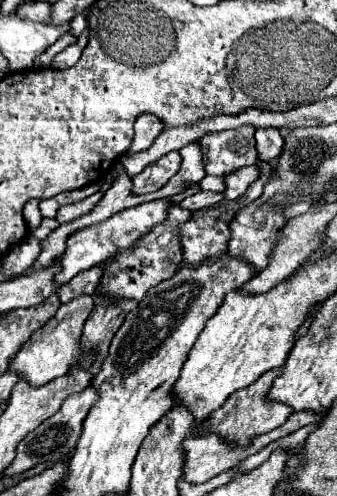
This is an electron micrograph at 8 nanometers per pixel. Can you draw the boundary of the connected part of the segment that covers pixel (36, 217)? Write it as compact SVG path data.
M30 200L24 208L24 218L30 226L30 230L36 230L42 222L42 214L40 214L40 208L38 208L38 200Z

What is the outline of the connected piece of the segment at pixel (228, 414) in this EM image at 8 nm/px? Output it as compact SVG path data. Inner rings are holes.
M274 368L274 370L268 370L264 372L254 384L250 384L248 388L242 388L242 390L236 390L232 394L232 398L228 398L228 402L224 406L220 406L220 410L212 412L210 418L206 420L206 430L208 432L216 432L218 436L226 438L226 440L232 440L232 442L238 442L238 444L244 444L248 442L252 436L256 434L264 434L264 432L270 432L278 426L282 426L288 416L294 412L292 406L288 404L282 404L282 402L272 402L268 400L268 390L272 388L272 382L282 374L282 368Z

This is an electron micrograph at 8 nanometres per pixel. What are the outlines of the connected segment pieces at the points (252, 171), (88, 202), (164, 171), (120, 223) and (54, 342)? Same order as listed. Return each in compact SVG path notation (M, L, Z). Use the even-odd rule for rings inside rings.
M246 166L236 170L234 174L228 174L228 178L224 178L226 182L226 192L224 198L226 200L236 200L244 194L244 190L260 176L260 170L256 170L256 166Z
M98 192L98 194L92 194L92 196L88 196L86 200L82 200L82 202L76 202L76 204L68 204L68 206L62 206L60 210L58 210L58 216L56 216L56 220L60 222L60 224L66 224L66 222L70 222L70 220L76 220L78 216L84 216L84 214L88 214L96 204L98 204L98 200L102 198L102 192Z
M170 152L164 158L160 158L158 162L154 162L152 166L146 166L140 174L133 177L134 194L148 194L148 192L156 192L160 190L178 170L180 170L180 154L178 152Z
M156 200L156 202L146 202L146 204L140 204L136 208L128 208L128 210L122 210L118 214L114 214L112 218L108 218L106 222L100 222L100 224L94 224L94 226L88 226L84 230L78 230L76 234L72 234L68 238L68 248L66 252L62 254L62 272L56 276L56 282L58 284L64 284L64 282L70 282L78 272L82 270L88 270L100 262L106 262L110 260L112 256L116 256L120 250L126 250L126 248L134 248L136 242L148 234L154 226L158 224L164 224L168 220L168 208L172 206L170 200Z
M80 296L68 304L62 304L58 312L40 330L36 330L36 334L32 334L32 338L20 348L20 352L12 360L12 370L18 372L22 378L28 378L32 386L48 384L56 376L66 374L68 366L72 364L72 358L80 354L80 334L92 308L94 308L92 296Z

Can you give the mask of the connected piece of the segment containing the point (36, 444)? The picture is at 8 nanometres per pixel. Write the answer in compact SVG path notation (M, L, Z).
M90 386L84 390L84 392L78 392L78 394L72 394L64 400L62 408L52 416L48 418L46 422L42 422L34 432L30 432L16 448L16 458L14 462L4 470L2 476L14 476L14 474L22 474L30 468L34 468L36 464L58 464L58 462L66 462L68 458L72 458L74 454L74 448L76 448L76 442L82 434L82 422L88 414L88 410L92 408L92 402L96 402L98 394L96 390Z

